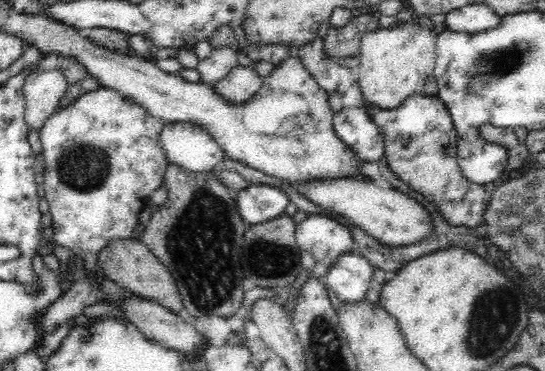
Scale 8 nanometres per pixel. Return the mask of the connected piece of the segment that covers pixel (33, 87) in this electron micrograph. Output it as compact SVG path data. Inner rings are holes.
M35 69L27 74L22 92L25 98L24 121L30 130L41 130L47 119L59 110L58 103L67 88L65 76L59 69Z

